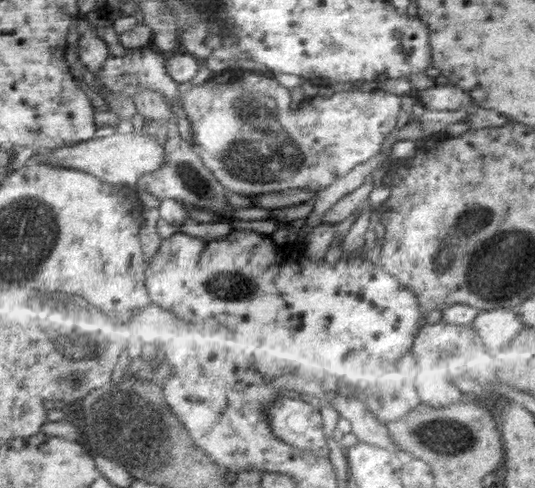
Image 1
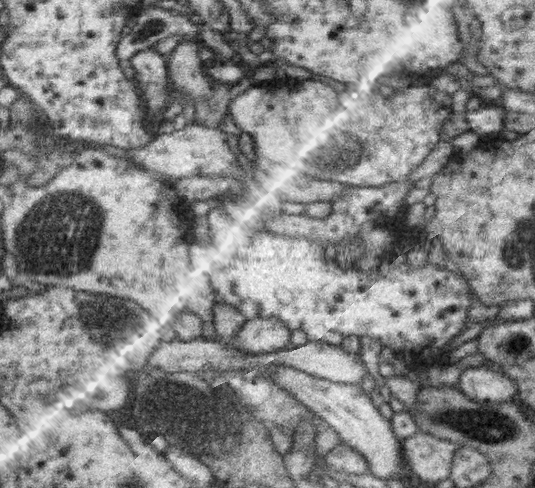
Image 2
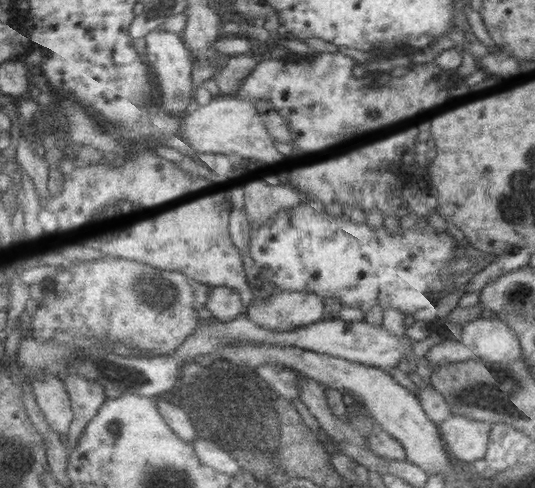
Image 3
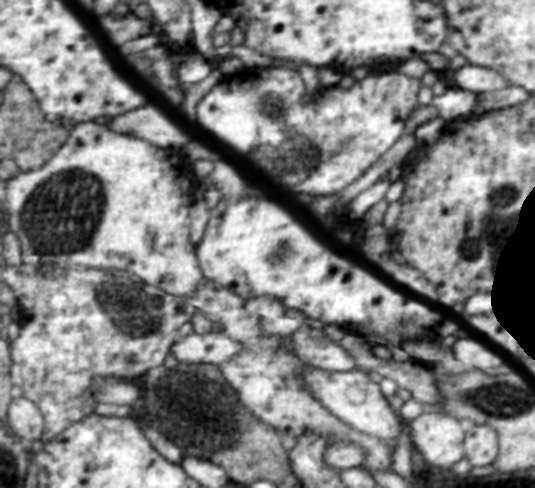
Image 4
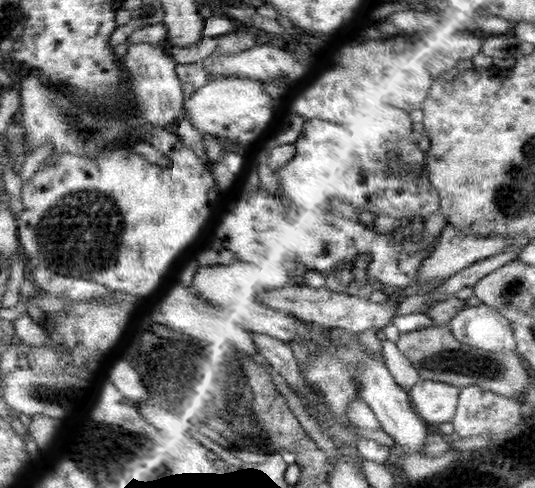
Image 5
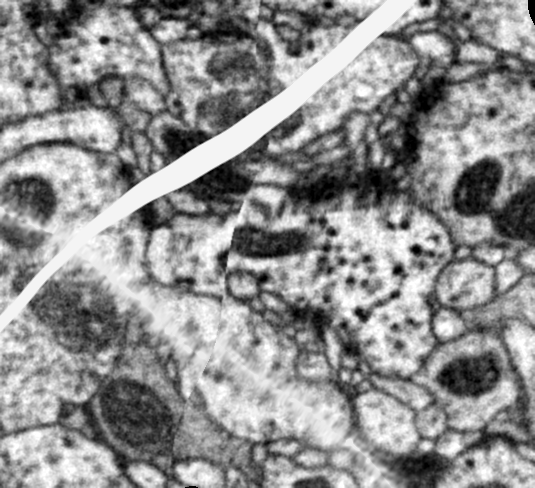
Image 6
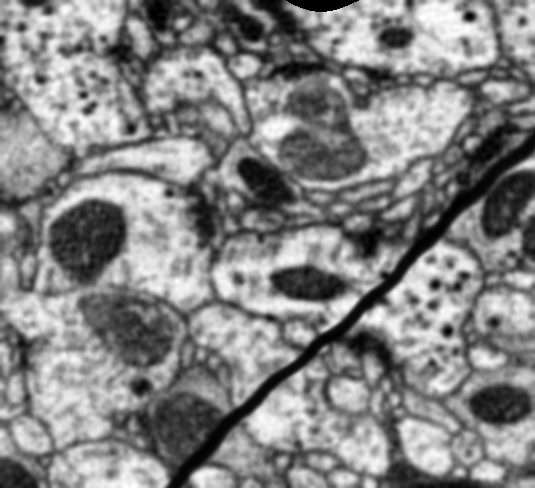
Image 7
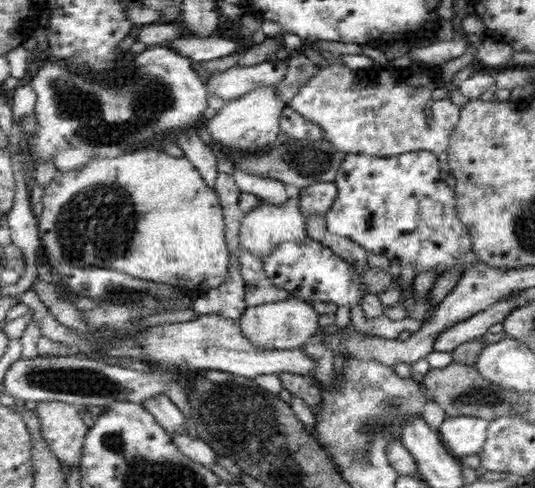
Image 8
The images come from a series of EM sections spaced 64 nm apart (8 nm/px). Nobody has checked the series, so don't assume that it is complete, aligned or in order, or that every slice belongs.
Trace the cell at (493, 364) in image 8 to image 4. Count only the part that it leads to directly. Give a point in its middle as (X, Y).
(472, 354)

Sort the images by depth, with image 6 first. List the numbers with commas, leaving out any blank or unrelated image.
6, 7, 1, 4, 2, 3, 5, 8

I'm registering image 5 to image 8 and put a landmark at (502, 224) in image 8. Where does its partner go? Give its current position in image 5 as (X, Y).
(480, 192)

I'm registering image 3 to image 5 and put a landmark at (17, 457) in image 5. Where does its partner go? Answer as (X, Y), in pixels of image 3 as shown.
(18, 420)

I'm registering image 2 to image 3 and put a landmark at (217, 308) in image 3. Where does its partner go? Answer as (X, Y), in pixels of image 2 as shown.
(179, 326)

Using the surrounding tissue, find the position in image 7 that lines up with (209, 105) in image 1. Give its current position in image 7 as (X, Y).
(270, 102)

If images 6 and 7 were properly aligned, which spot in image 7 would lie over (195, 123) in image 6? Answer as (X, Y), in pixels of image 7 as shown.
(273, 157)

